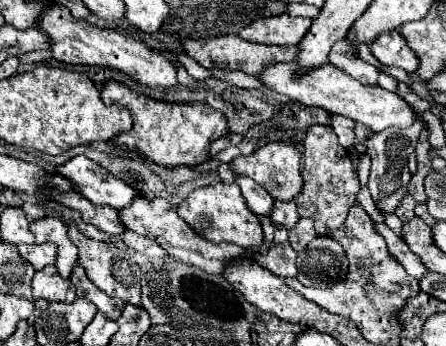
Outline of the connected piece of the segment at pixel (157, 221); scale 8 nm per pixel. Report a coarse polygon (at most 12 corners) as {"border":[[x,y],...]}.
{"border":[[155,196],[119,210],[121,222],[173,258],[209,274],[245,258],[243,248],[197,236]]}

